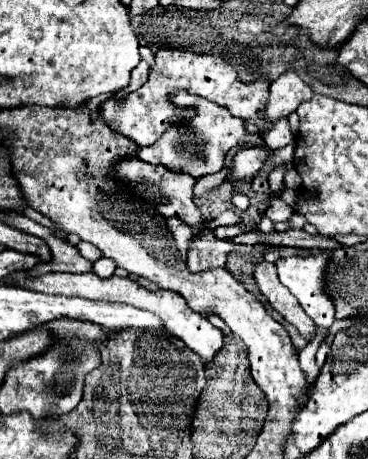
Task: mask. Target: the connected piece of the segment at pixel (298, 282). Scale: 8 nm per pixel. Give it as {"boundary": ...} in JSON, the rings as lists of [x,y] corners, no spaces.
{"boundary":[[[317,254],[317,256],[309,256],[309,258],[299,258],[299,256],[291,256],[291,258],[281,258],[275,262],[277,272],[279,272],[279,280],[283,286],[287,286],[291,290],[291,294],[299,300],[299,304],[303,306],[305,314],[315,322],[315,326],[323,332],[329,332],[333,320],[335,320],[335,306],[331,302],[331,298],[323,292],[323,276],[327,270],[329,258],[327,254]]]}

